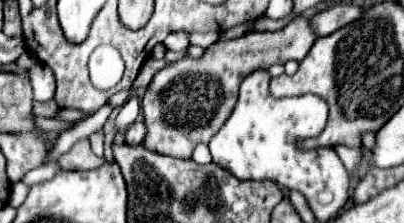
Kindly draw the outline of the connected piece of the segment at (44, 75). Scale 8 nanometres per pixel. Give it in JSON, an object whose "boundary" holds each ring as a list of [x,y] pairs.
{"boundary":[[[37,63],[31,71],[29,71],[29,79],[33,83],[33,97],[35,101],[49,101],[55,95],[55,77],[51,73],[51,69],[45,63]]]}

